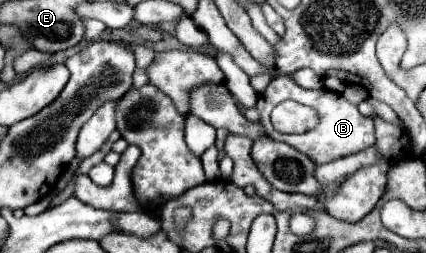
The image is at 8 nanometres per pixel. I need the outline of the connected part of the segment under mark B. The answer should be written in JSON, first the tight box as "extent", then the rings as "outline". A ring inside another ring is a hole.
{"extent":[256,75,376,165],"outline":[[[280,75],[274,81],[270,81],[266,91],[258,97],[256,109],[260,113],[260,123],[266,127],[268,137],[272,137],[274,141],[284,141],[284,143],[292,145],[300,153],[304,153],[310,159],[314,159],[318,165],[330,163],[330,161],[334,161],[338,157],[346,157],[346,155],[358,153],[362,149],[368,149],[376,141],[374,139],[374,123],[372,123],[372,119],[364,117],[358,111],[356,105],[348,103],[340,93],[334,93],[334,91],[328,91],[328,89],[302,89],[292,79],[292,75]],[[286,99],[294,99],[296,103],[302,103],[302,105],[308,105],[308,107],[316,109],[318,119],[320,119],[318,125],[314,129],[310,129],[306,135],[282,135],[282,133],[276,133],[272,123],[270,123],[270,113],[280,101],[286,101]]]}

